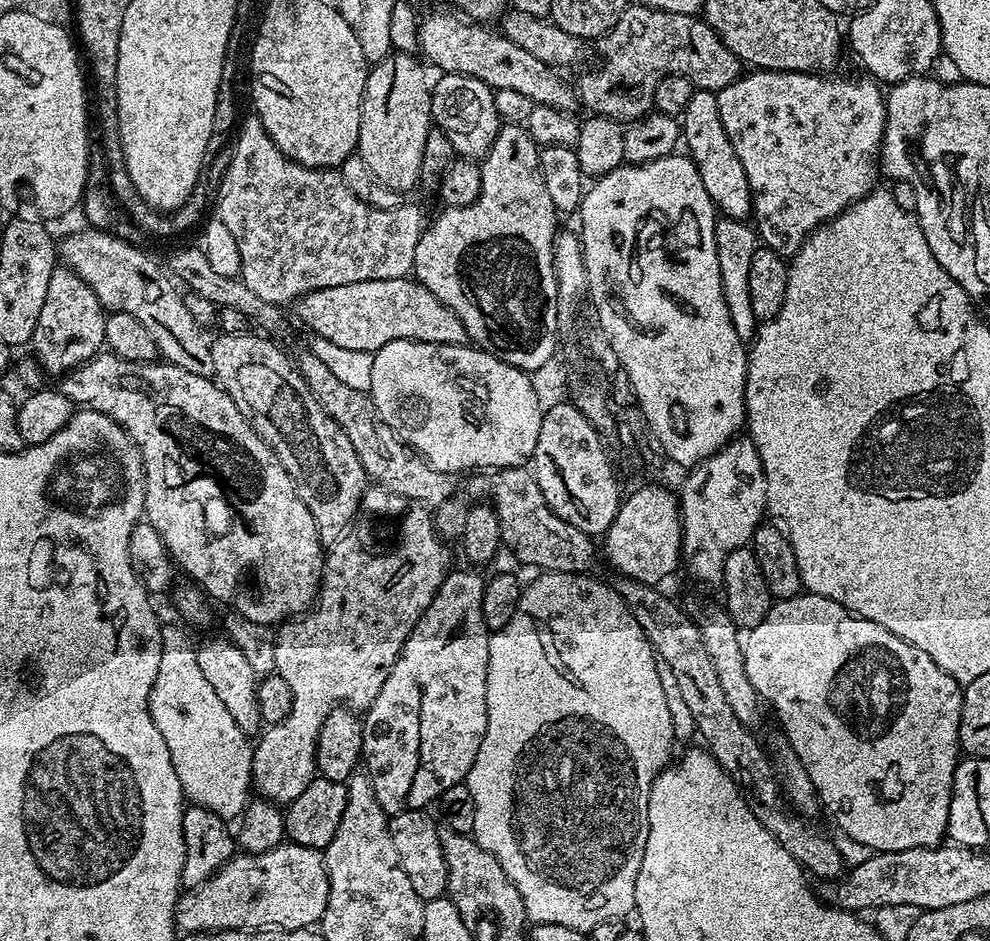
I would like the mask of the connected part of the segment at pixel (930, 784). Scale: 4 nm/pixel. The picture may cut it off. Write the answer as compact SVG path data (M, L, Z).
M801 594L790 598L789 600L778 600L773 603L771 610L766 614L766 618L762 618L762 622L758 622L758 626L747 629L746 635L743 637L744 645L744 661L746 662L746 678L750 678L750 686L754 686L757 694L760 695L761 701L765 705L768 704L776 711L776 716L780 719L780 728L784 731L787 747L794 750L794 754L802 762L802 766L806 770L806 774L810 774L810 782L816 788L816 795L822 808L825 808L830 815L836 819L835 827L839 831L850 834L850 838L855 838L858 842L863 842L865 846L870 846L873 852L893 852L894 850L910 850L911 848L938 848L945 843L948 834L948 819L950 818L950 798L952 797L952 783L954 782L954 770L962 756L960 746L960 715L962 714L962 702L964 701L963 687L956 682L954 678L950 678L950 674L946 674L946 670L942 670L942 666L938 662L934 662L934 658L930 658L930 654L925 654L922 650L918 650L914 646L910 646L902 638L898 638L890 630L886 630L883 624L878 622L870 622L862 616L853 616L849 609L845 608L843 603L830 598L822 598L819 594L808 595Z

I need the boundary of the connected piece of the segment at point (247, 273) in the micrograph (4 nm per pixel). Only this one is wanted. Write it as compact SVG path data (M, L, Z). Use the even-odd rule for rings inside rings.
M259 126L253 127L254 129L239 128L235 129L237 132L236 141L232 144L232 157L229 158L228 169L225 170L224 177L220 180L220 197L217 200L215 197L214 208L216 204L215 215L222 222L222 226L226 226L226 230L230 230L234 242L238 242L238 254L242 254L239 279L243 280L247 288L254 290L254 294L258 294L258 298L266 298L266 302L274 302L278 306L285 306L284 304L288 303L291 305L307 292L314 290L326 290L330 286L350 286L350 282L402 278L412 272L414 250L418 250L420 234L426 227L426 219L424 220L418 205L402 202L394 210L378 210L374 206L362 202L362 198L358 198L358 194L354 194L354 190L350 190L350 186L346 186L339 171L330 168L294 167L292 159L286 154L282 154L282 150L278 150L278 146L274 146L274 138L270 138L270 134L266 134L263 128Z

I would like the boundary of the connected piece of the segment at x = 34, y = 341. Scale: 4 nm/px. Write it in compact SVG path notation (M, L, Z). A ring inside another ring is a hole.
M57 266L50 274L50 283L46 289L46 303L38 313L38 326L30 341L31 355L45 373L55 378L82 367L88 360L99 356L104 343L105 308L100 304L94 290L74 272Z

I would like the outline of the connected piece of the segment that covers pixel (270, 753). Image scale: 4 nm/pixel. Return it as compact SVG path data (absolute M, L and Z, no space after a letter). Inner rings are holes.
M369 486L364 489L364 497L360 499L359 513L351 521L348 530L349 532L345 536L340 536L333 542L332 549L327 549L324 557L324 575L320 578L320 590L316 593L312 607L307 609L299 618L292 618L281 623L276 632L276 645L274 646L275 675L286 678L286 683L290 685L290 694L294 694L294 706L290 706L290 714L286 718L282 718L282 722L267 725L259 733L252 750L252 782L255 791L260 791L257 793L263 799L271 800L272 803L281 806L293 804L298 798L298 794L302 794L302 790L306 790L306 786L310 786L310 782L316 779L318 775L316 770L316 739L322 730L322 722L326 722L326 714L330 714L330 710L341 706L347 706L353 710L367 710L372 705L374 698L378 698L378 690L382 690L382 685L386 682L394 662L404 649L406 638L414 630L418 618L422 618L426 606L430 606L438 586L442 586L444 577L448 575L453 567L452 556L448 553L449 545L437 532L436 525L432 522L432 512L425 508L423 504L414 502L410 498L402 498L385 488Z

